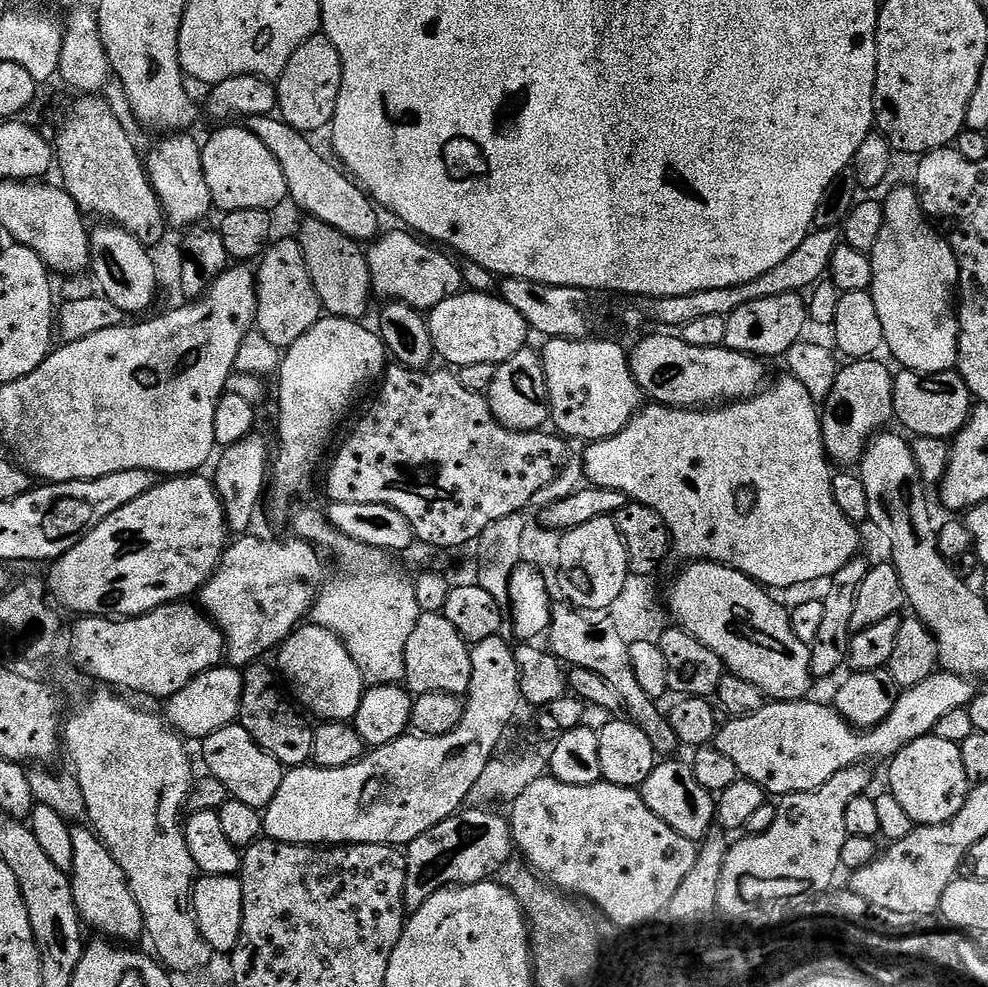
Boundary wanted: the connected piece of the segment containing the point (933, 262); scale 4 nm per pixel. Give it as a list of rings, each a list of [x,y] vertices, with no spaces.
[[[913,187],[894,189],[883,201],[883,221],[872,257],[871,294],[882,318],[887,351],[892,351],[901,369],[910,372],[951,372],[957,367],[960,354],[960,322],[958,319],[958,285],[960,267],[947,239],[930,223]]]

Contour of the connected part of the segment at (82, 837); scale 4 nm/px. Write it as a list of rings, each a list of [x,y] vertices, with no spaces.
[[[76,826],[72,830],[74,842],[74,866],[70,873],[72,893],[76,908],[80,911],[80,919],[85,925],[97,928],[101,937],[112,942],[120,940],[136,940],[145,935],[142,910],[138,910],[138,902],[134,902],[134,894],[128,889],[128,879],[114,862],[110,850],[100,841],[95,831],[88,826]]]

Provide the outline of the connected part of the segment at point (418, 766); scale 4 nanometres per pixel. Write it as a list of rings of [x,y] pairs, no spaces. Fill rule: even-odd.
[[[497,634],[478,642],[471,649],[472,661],[470,662],[470,686],[466,693],[464,713],[453,732],[447,732],[441,736],[426,736],[423,734],[405,734],[399,736],[394,742],[390,742],[381,748],[373,748],[358,762],[341,768],[317,768],[315,766],[301,766],[285,771],[282,786],[278,786],[278,794],[274,794],[274,802],[270,802],[267,808],[263,809],[264,836],[269,840],[286,842],[287,844],[311,844],[313,846],[343,846],[345,844],[391,844],[393,846],[407,846],[414,842],[426,830],[438,826],[446,818],[456,815],[465,807],[470,790],[474,790],[474,782],[482,778],[482,770],[497,755],[496,747],[508,728],[508,723],[516,716],[516,707],[521,707],[520,686],[516,679],[516,653],[513,645],[503,640],[503,635]]]

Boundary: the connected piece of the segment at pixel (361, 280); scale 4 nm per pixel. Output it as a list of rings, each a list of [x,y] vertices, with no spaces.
[[[311,218],[303,222],[305,224],[300,228],[298,239],[306,258],[306,266],[310,270],[310,278],[314,282],[314,290],[320,299],[321,309],[329,316],[360,320],[368,308],[368,296],[370,297],[372,287],[365,249],[357,241],[346,238],[346,234],[338,234],[334,226],[326,226],[326,222]]]

